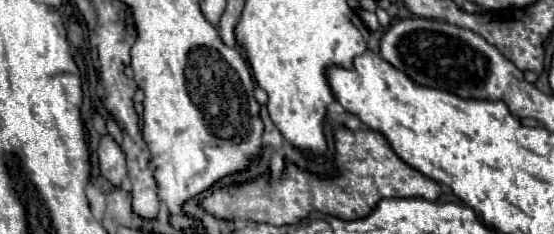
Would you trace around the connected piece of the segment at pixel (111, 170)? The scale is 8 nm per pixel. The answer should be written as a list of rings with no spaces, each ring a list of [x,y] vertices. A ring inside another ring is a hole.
[[[104,135],[100,139],[100,147],[98,147],[98,159],[100,159],[100,173],[102,177],[112,183],[114,187],[120,187],[122,181],[128,175],[126,169],[126,159],[122,149],[114,143],[114,139],[110,135]]]

